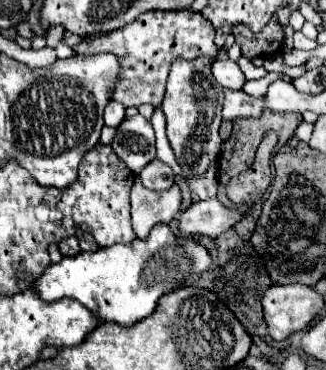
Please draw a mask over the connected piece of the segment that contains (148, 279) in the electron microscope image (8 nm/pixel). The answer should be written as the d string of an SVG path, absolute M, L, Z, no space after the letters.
M158 225L150 231L146 241L132 241L130 245L104 247L94 253L78 253L64 257L60 263L50 263L44 273L32 281L30 289L42 301L58 301L62 297L76 299L100 321L118 325L134 325L148 317L158 299L182 287L190 277L206 271L212 259L208 251L190 237L174 235L168 225Z

